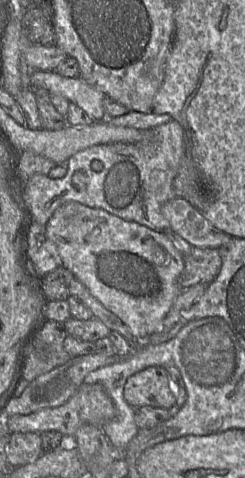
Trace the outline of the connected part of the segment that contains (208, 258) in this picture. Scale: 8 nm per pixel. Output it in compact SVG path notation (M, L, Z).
M193 247L192 251L184 255L184 270L179 277L181 289L186 289L199 283L210 284L221 270L222 259L217 249Z

